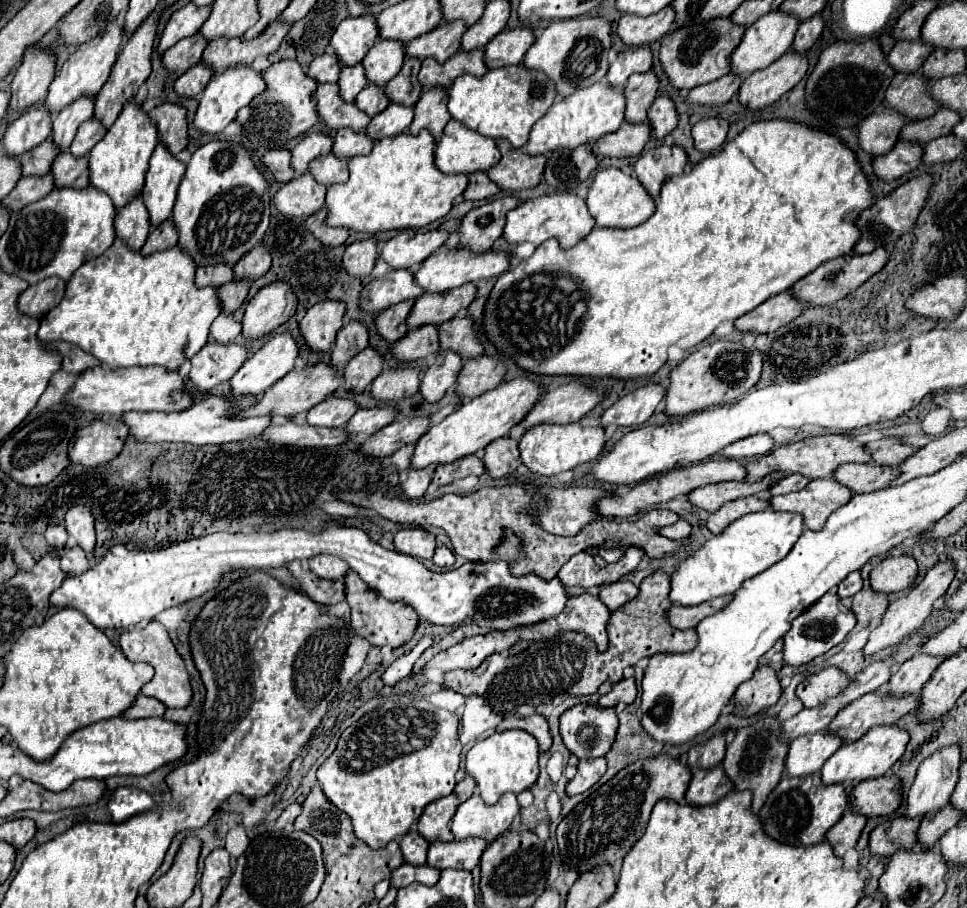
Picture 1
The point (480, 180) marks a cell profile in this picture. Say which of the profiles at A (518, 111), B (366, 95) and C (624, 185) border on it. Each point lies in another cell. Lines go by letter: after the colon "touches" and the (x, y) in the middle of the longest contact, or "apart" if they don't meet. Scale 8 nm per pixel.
A: apart
B: apart
C: apart

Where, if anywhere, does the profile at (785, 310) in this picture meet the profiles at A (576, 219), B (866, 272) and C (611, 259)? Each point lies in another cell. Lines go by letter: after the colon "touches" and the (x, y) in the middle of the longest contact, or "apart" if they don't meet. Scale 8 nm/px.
A: apart
B: touches (798, 298)
C: touches (762, 303)

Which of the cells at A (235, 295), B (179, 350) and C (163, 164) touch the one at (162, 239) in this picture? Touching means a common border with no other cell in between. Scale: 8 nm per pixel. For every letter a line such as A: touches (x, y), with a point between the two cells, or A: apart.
A: apart
B: touches (156, 251)
C: touches (162, 222)

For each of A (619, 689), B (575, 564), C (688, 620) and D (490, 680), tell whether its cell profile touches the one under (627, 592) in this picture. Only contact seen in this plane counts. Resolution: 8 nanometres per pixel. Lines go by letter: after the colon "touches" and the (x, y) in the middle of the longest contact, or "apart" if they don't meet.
A: apart
B: touches (613, 581)
C: apart
D: touches (627, 601)

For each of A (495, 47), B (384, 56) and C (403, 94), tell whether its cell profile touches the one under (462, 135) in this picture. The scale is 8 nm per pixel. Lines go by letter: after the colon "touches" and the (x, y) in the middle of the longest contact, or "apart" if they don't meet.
A: apart
B: apart
C: apart

